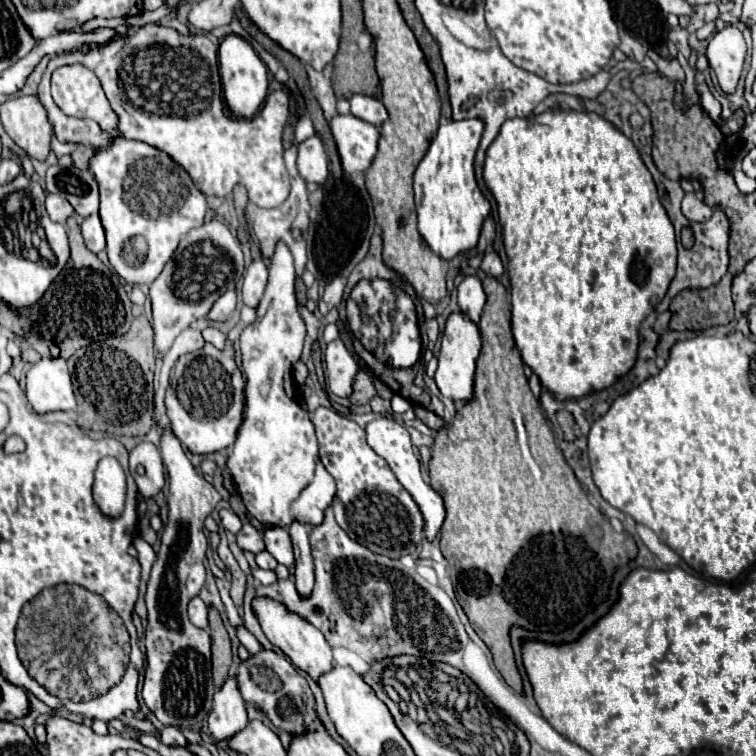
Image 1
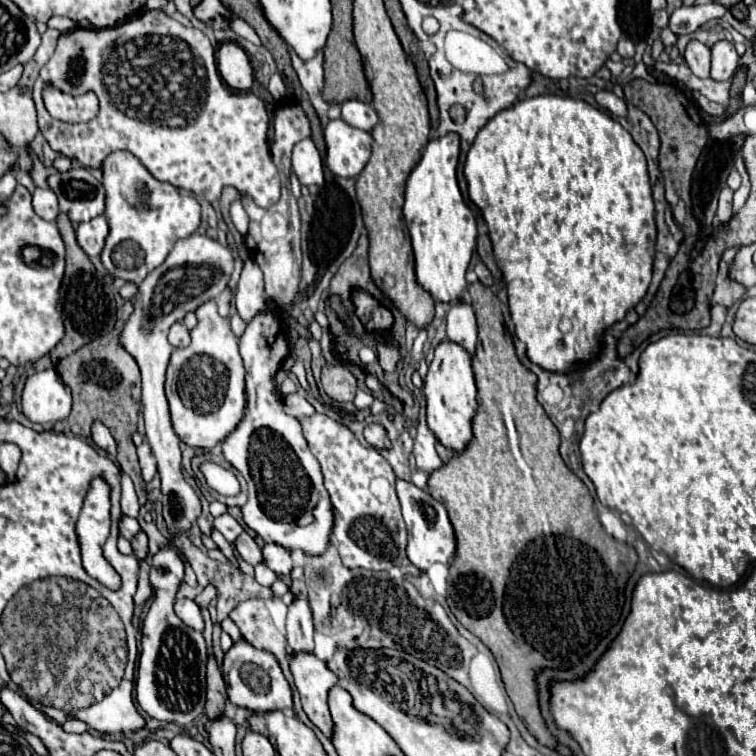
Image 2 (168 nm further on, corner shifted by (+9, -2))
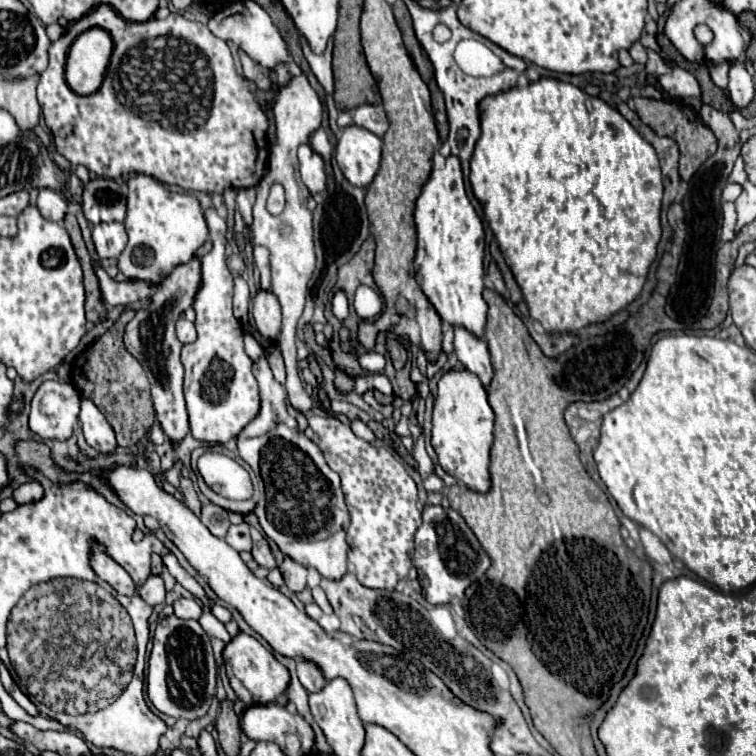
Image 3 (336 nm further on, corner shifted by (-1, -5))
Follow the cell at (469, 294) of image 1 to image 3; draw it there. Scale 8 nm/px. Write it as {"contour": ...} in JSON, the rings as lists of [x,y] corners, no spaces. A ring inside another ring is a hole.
{"contour":[[[456,325],[454,327],[454,351],[456,351],[458,361],[466,369],[476,373],[482,385],[486,387],[492,379],[492,365],[490,365],[490,353],[488,353],[486,341],[480,337],[474,337],[466,327]]]}

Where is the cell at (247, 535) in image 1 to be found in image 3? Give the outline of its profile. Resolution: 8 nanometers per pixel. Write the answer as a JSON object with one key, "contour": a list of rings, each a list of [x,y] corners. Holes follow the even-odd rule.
{"contour":[[[252,529],[252,541],[254,541],[254,545],[252,545],[252,557],[254,557],[254,561],[258,565],[262,565],[262,567],[274,569],[276,567],[276,559],[272,555],[272,551],[270,551],[264,535],[258,529]]]}

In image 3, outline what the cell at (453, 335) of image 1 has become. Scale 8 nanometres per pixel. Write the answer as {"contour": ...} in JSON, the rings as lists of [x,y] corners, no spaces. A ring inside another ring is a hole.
{"contour":[[[450,369],[442,373],[432,413],[432,445],[442,469],[480,493],[490,487],[488,453],[492,447],[492,421],[494,413],[488,405],[486,389],[472,371]]]}

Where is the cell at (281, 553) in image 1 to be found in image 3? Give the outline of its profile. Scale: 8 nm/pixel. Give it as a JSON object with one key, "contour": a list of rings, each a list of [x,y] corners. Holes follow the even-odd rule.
{"contour":[[[284,557],[284,561],[280,563],[280,573],[286,581],[286,587],[290,591],[302,591],[306,587],[306,567],[296,563],[294,559],[290,557]]]}

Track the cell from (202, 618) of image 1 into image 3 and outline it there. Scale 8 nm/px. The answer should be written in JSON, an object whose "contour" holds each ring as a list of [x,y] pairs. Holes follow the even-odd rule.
{"contour":[[[176,599],[174,601],[174,615],[180,619],[200,619],[202,607],[194,599]]]}

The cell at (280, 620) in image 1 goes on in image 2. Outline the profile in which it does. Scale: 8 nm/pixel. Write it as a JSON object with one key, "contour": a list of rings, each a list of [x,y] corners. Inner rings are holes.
{"contour":[[[298,654],[288,656],[290,670],[296,682],[296,688],[300,692],[302,710],[310,718],[310,722],[328,738],[332,740],[334,722],[328,710],[328,692],[332,686],[338,684],[338,678],[334,672],[326,668],[322,660],[318,660],[314,654]]]}

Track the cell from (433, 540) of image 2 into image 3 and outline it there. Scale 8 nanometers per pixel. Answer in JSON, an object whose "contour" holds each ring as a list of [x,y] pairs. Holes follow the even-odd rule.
{"contour":[[[426,505],[422,509],[422,525],[418,527],[416,535],[414,535],[414,545],[416,545],[416,551],[414,551],[414,565],[418,569],[418,579],[420,579],[420,585],[422,585],[422,595],[426,597],[428,603],[436,603],[436,605],[442,605],[442,603],[448,603],[452,601],[452,597],[464,597],[464,589],[480,579],[486,569],[490,567],[490,559],[488,555],[484,553],[482,545],[478,543],[476,535],[470,531],[470,527],[466,525],[466,521],[452,509],[444,509],[442,505]]]}

